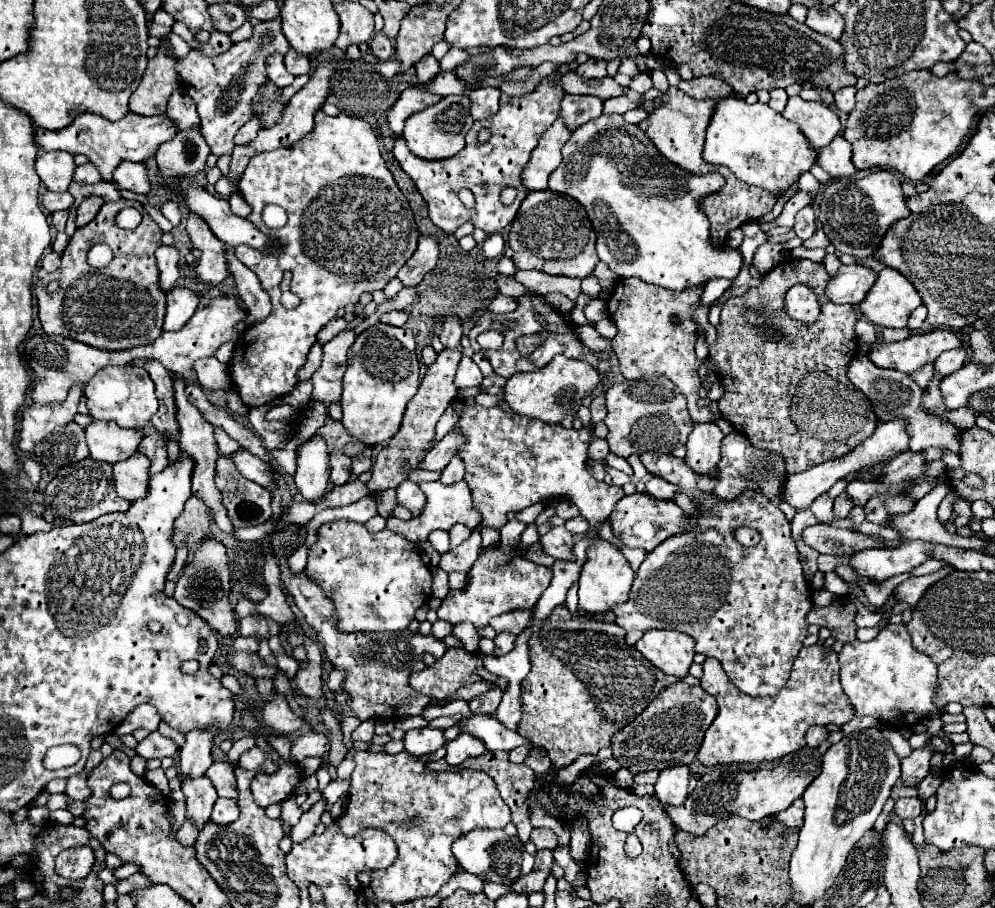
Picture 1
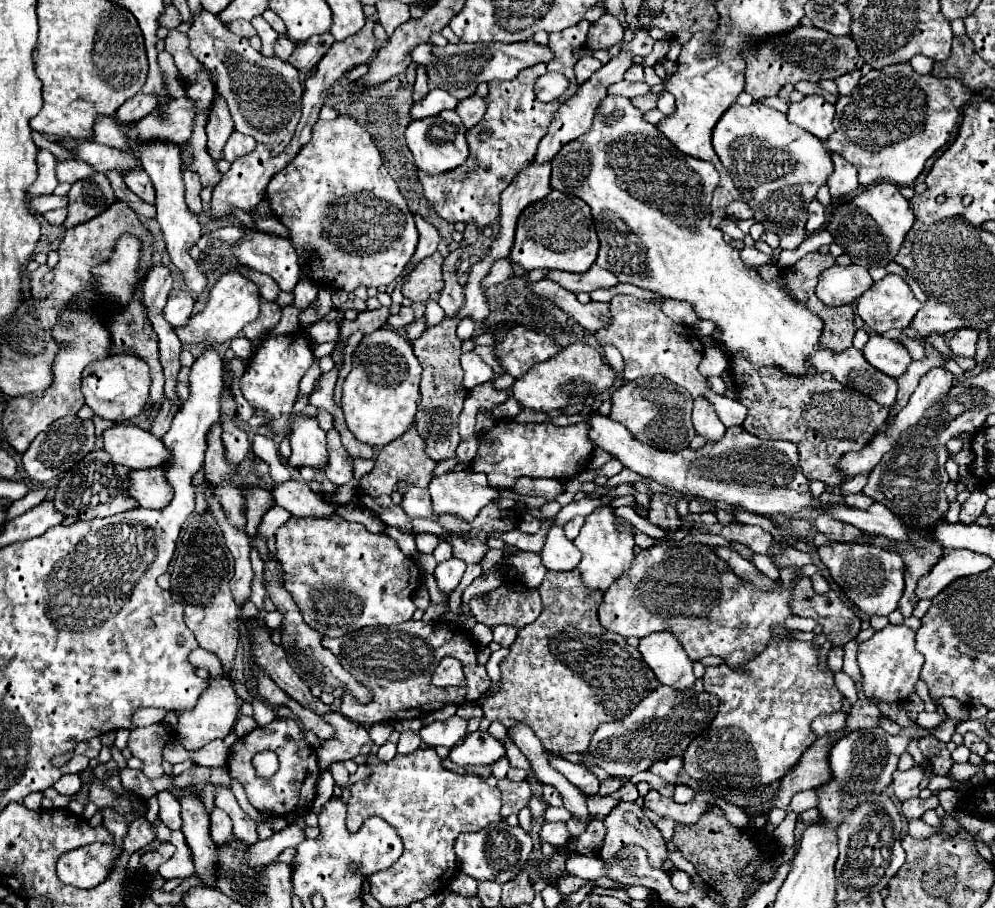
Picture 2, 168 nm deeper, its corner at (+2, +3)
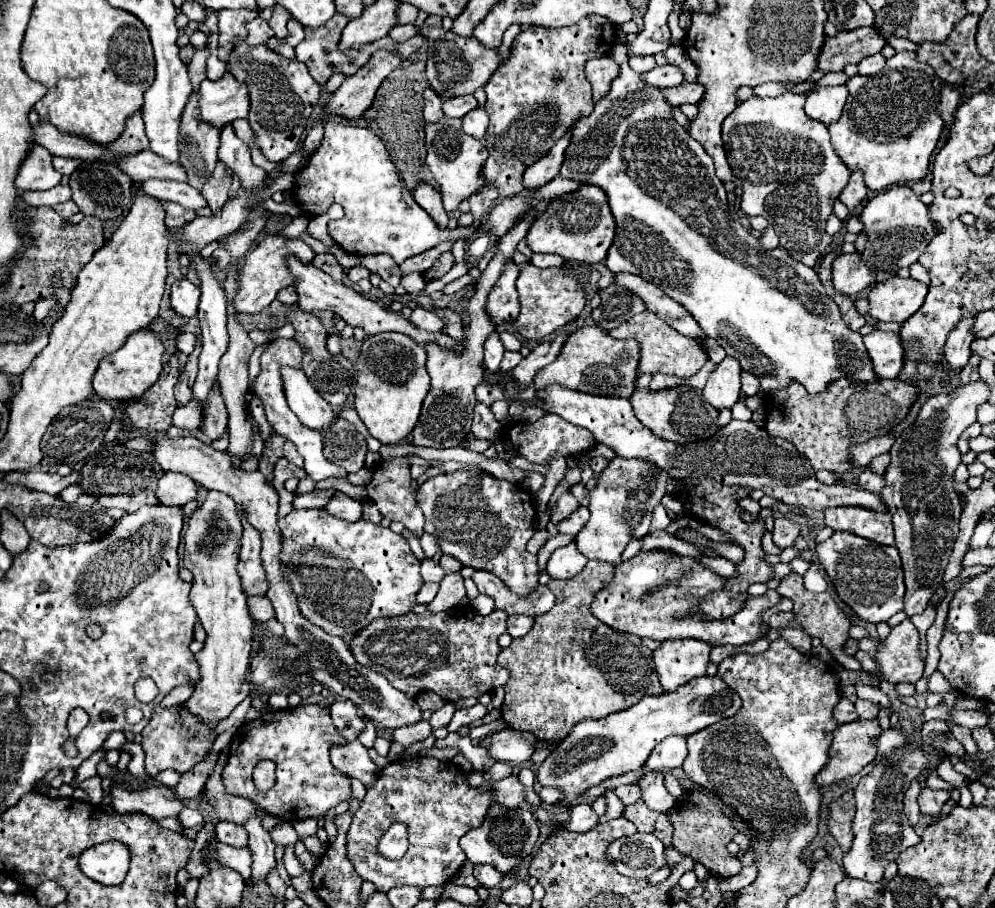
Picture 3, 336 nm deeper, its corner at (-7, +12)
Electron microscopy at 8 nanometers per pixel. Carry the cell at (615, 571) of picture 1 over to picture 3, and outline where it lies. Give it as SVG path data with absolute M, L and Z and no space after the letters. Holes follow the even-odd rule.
M619 455L609 461L605 471L597 477L597 485L589 493L587 509L591 511L591 517L575 537L577 549L587 559L619 565L627 543L633 539L643 539L649 533L653 509L661 503L663 495L667 495L667 481L669 475L651 461L625 459Z

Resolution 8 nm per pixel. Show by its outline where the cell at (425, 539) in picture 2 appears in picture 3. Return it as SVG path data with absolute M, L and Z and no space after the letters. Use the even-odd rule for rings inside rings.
M423 533L423 537L421 537L421 547L423 547L423 551L425 551L425 559L431 559L431 557L439 551L437 539L431 537L431 535L427 535L427 533Z

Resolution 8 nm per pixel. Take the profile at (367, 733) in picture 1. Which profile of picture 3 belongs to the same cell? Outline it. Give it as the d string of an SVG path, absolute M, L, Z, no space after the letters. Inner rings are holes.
M365 721L365 725L367 725L367 729L359 735L359 741L367 747L367 749L371 749L373 745L375 745L375 737L377 737L377 731L375 731L375 723L371 723L371 721Z

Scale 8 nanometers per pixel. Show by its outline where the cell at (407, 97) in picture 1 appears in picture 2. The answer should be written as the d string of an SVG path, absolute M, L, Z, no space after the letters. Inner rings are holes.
M434 88L428 92L428 96L424 96L420 102L414 102L410 106L410 116L414 120L418 118L426 118L426 116L434 116L442 110L454 110L458 104L458 100L454 96L450 96L446 90L440 90L440 88Z

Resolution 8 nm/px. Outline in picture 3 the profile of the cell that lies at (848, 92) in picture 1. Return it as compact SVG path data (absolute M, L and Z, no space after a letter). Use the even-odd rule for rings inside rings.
M881 53L863 59L863 61L859 63L859 75L875 75L875 73L879 73L879 71L885 67L885 61L887 61L887 59L885 59Z

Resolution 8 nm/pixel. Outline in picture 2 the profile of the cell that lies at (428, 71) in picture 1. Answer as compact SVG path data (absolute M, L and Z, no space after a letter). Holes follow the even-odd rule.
M418 66L418 76L414 82L414 100L422 100L430 92L430 78L424 66Z

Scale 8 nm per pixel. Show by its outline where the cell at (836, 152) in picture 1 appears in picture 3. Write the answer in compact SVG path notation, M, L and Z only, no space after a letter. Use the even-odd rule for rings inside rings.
M853 171L851 173L851 179L849 179L849 185L847 185L847 189L841 193L841 203L845 203L845 207L849 209L849 211L853 211L863 199L865 199L865 195L867 195L867 187L865 187L865 183L863 183L863 175L859 173L859 171Z

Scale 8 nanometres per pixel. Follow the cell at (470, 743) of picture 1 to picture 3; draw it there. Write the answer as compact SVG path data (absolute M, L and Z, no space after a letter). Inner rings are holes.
M503 729L491 735L491 757L495 761L505 763L525 763L535 753L537 737L527 731L515 731L515 729Z

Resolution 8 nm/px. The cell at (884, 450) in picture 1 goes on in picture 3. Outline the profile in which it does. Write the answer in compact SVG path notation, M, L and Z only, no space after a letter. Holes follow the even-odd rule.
M967 313L967 317L963 317L957 327L949 333L947 343L945 343L945 361L947 365L943 367L943 371L961 371L969 357L971 357L971 341L975 339L973 333L973 323L975 323L977 313Z

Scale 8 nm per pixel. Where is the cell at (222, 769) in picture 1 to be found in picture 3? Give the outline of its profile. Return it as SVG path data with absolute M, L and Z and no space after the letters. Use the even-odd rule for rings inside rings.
M253 817L245 825L249 833L249 851L253 855L251 873L253 881L265 881L267 875L275 869L275 843L271 841L269 833L263 829L259 817Z

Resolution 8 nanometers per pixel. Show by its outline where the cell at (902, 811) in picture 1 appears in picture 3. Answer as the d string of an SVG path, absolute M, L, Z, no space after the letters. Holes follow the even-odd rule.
M923 787L921 793L919 793L919 807L921 807L921 813L925 815L939 815L941 807L951 799L951 793L945 791L945 789L929 789L929 787Z

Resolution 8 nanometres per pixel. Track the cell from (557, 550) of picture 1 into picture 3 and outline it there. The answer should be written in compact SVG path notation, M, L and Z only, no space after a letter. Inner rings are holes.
M569 543L567 547L561 547L551 555L547 563L547 573L551 579L571 579L585 567L585 563L587 559L579 553L577 545Z

